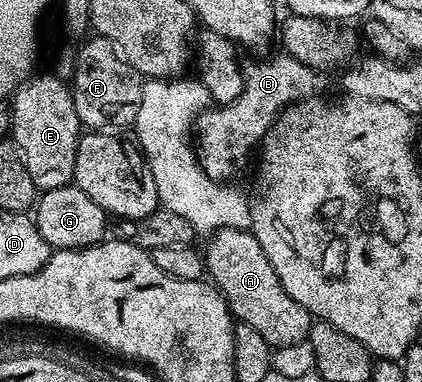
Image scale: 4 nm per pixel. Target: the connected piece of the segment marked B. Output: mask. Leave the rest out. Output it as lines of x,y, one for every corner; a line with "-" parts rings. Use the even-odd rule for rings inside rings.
278,53
273,59
245,62
243,68
244,88
238,101
227,105
209,106
194,124
200,168
211,179
217,181
231,180
228,178
235,173
236,163
242,162
251,151
253,154
259,148
268,128
285,107
315,92
312,90
316,87
317,72
306,64
300,63
292,55

